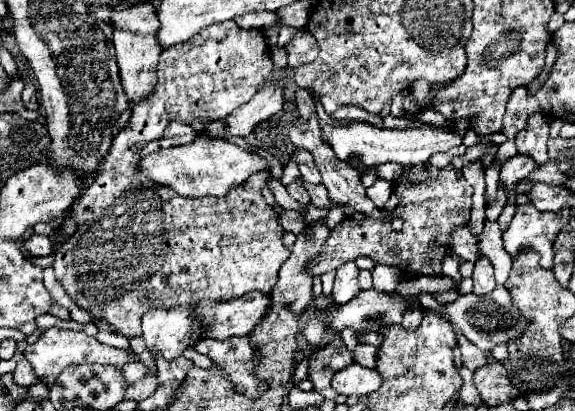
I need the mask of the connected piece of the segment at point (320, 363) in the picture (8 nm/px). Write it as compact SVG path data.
M334 335L332 343L326 343L308 355L308 377L314 381L314 389L322 395L336 393L330 387L330 379L334 373L348 367L350 363L354 363L352 353L344 345L342 337Z

